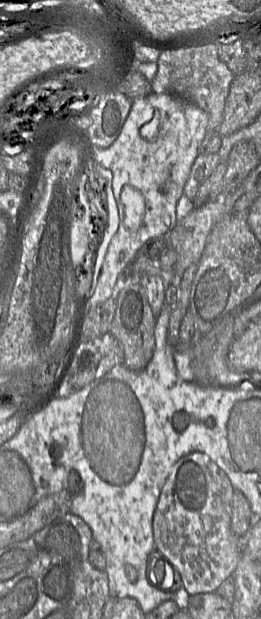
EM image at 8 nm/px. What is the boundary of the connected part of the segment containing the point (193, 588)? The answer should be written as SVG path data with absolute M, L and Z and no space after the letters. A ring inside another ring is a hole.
M198 451L180 457L162 487L152 521L154 546L177 568L189 595L214 593L238 564L240 539L231 530L233 494L226 473Z

